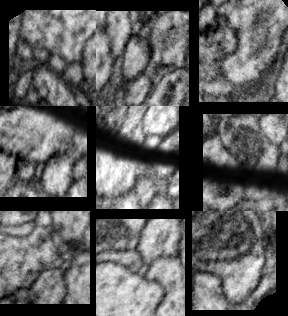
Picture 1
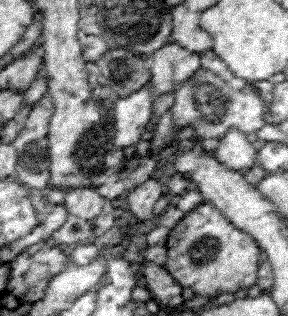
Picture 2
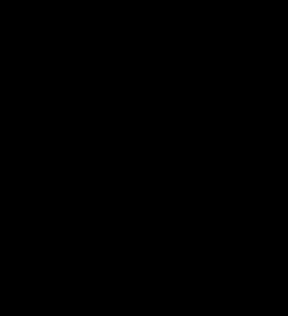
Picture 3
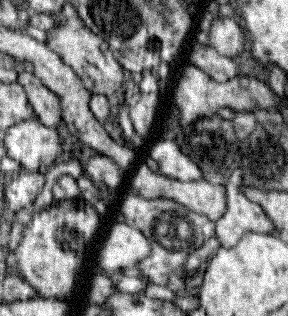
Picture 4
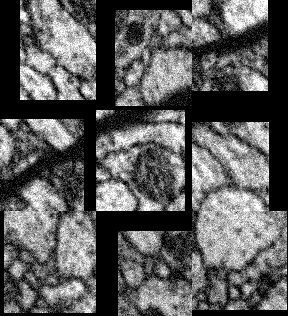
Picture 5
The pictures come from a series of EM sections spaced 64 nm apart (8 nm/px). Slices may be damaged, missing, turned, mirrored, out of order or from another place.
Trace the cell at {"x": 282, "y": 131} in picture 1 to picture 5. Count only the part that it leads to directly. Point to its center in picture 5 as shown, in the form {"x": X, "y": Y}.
{"x": 169, "y": 20}

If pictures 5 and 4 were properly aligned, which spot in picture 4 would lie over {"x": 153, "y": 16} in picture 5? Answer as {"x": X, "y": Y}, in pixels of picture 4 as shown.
{"x": 176, "y": 35}

